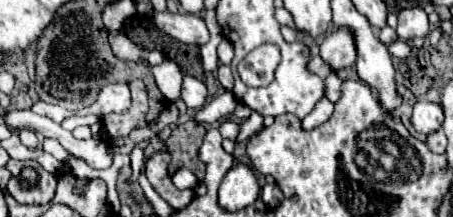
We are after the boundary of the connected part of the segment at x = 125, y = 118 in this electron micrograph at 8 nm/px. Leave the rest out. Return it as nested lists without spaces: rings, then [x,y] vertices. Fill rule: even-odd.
[[[141,80],[129,82],[131,88],[131,108],[121,114],[107,114],[103,116],[103,132],[105,142],[113,142],[117,138],[129,138],[129,134],[137,128],[147,128],[147,90]]]

